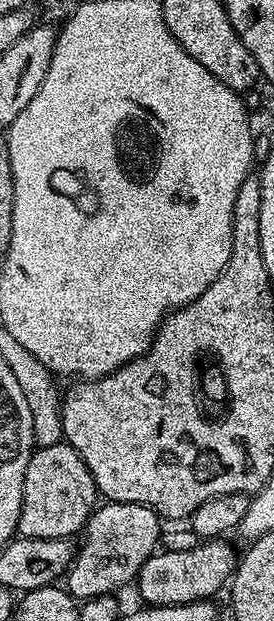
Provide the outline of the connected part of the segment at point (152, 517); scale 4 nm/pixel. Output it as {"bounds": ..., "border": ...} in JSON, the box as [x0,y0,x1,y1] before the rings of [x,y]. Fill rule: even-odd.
{"bounds":[63,502,162,601],"border":[[[102,502],[85,522],[73,563],[63,576],[69,594],[78,601],[86,601],[101,595],[112,596],[120,587],[128,583],[130,586],[141,566],[158,550],[162,530],[161,516],[147,505]]]}

